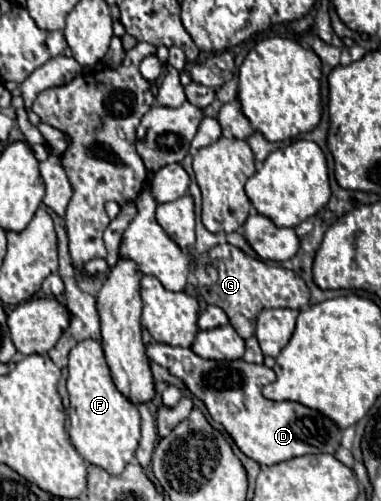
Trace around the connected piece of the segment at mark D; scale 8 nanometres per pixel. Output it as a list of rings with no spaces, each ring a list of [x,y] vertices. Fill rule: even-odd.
[[[162,343],[146,345],[146,355],[150,361],[168,369],[170,375],[180,379],[192,397],[206,405],[210,417],[226,429],[238,449],[260,465],[276,465],[280,461],[310,453],[334,453],[340,445],[340,429],[322,413],[300,403],[276,403],[262,397],[262,387],[272,383],[276,377],[266,365],[250,365],[242,359],[210,361],[198,357],[192,349]],[[228,399],[236,399],[236,413],[230,413]]]

